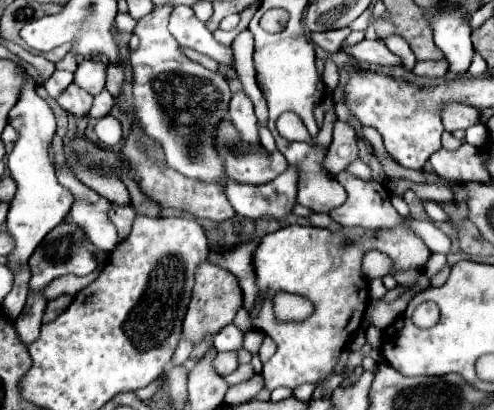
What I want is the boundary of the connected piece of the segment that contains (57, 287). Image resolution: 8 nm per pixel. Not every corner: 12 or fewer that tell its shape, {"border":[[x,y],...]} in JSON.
{"border":[[100,268],[90,276],[64,274],[54,278],[44,290],[44,298],[52,300],[62,294],[74,296],[86,288]]}

